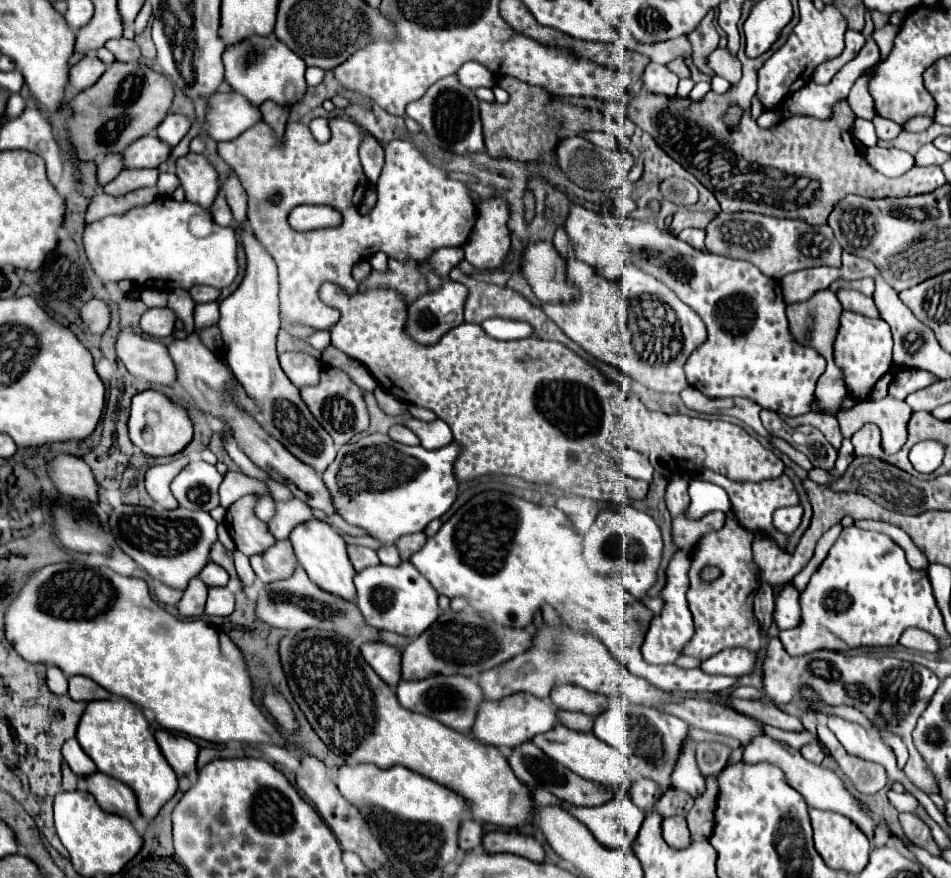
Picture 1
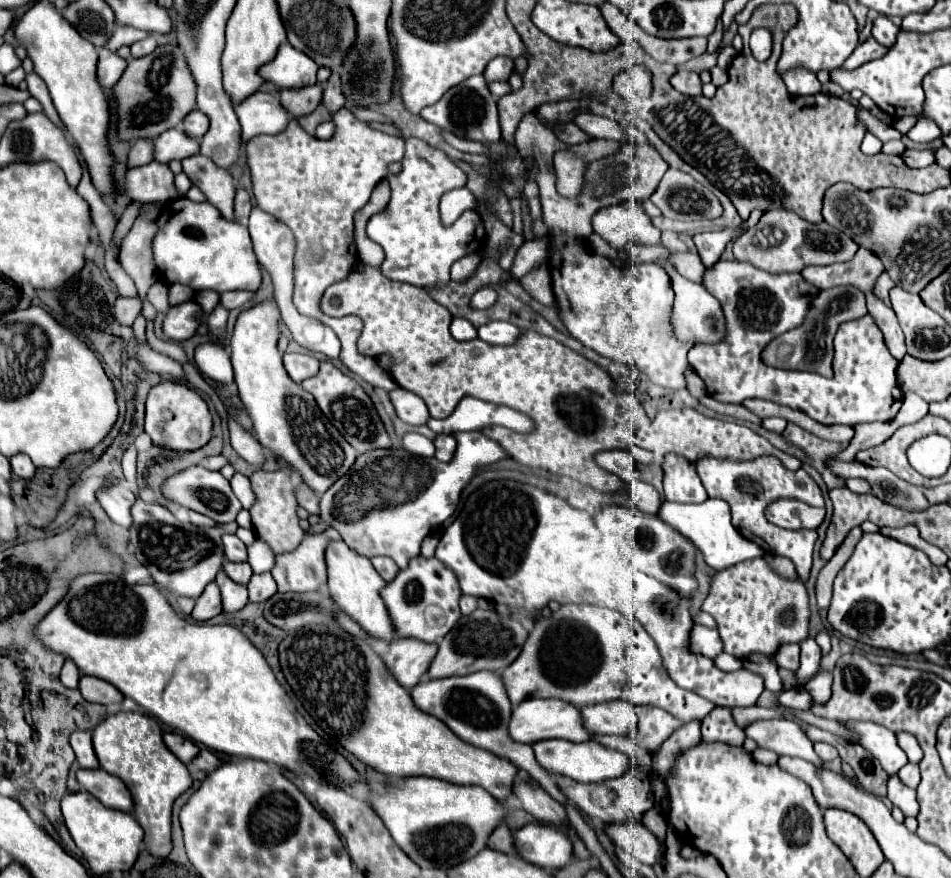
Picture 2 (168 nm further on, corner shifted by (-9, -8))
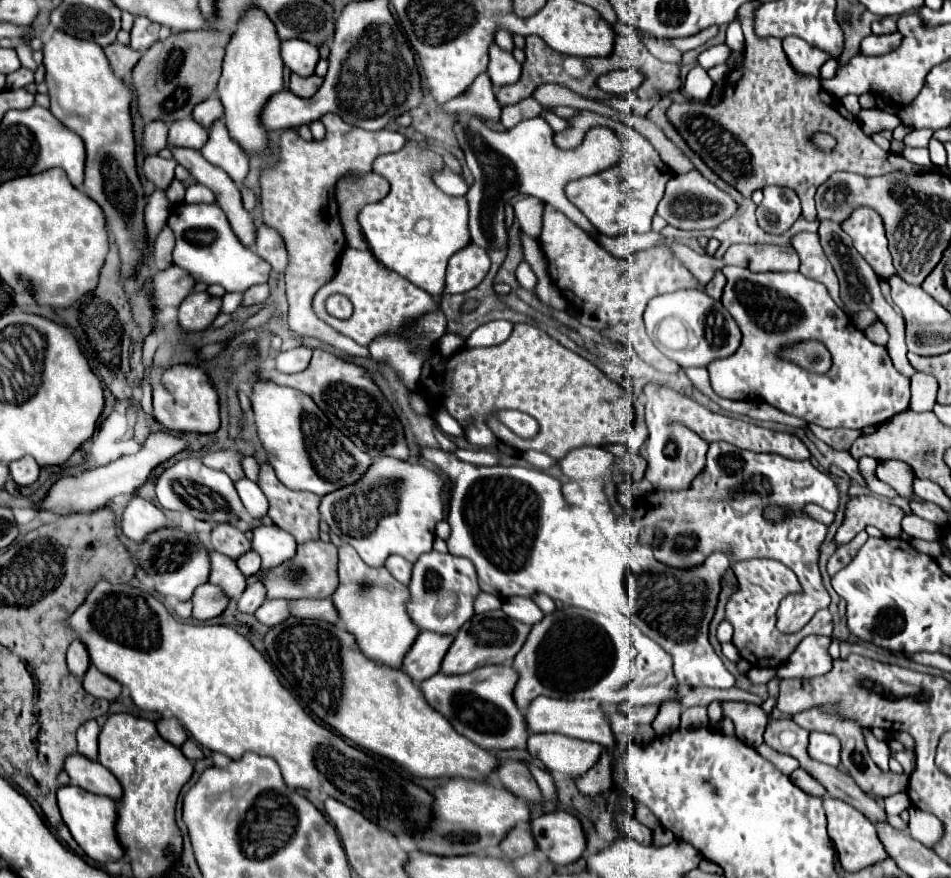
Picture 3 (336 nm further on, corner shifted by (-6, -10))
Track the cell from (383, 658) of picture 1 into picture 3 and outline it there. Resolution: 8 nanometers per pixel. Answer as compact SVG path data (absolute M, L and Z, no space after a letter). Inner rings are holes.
M421 631L403 661L403 671L407 671L417 683L439 673L441 661L451 643L453 635L435 635L433 631Z

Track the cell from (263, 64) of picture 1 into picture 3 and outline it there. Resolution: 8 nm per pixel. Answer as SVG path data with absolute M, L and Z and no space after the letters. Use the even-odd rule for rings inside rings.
M287 39L281 41L281 57L283 63L297 75L309 77L315 71L315 65L319 61L319 49L313 43L307 43L303 39Z

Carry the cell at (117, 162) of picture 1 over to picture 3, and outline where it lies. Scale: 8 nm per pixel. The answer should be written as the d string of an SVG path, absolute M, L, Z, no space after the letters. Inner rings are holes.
M159 119L151 121L145 127L145 139L143 139L145 155L155 155L159 149L167 147L167 131L169 131L169 125Z

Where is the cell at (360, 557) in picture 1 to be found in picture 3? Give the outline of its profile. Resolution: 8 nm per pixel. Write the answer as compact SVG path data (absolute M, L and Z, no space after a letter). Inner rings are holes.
M391 555L391 557L387 559L385 567L387 567L387 569L391 571L391 575L393 575L397 581L401 581L403 585L407 585L407 583L411 581L411 571L413 571L413 563L411 563L411 561L407 561L407 559L399 557L399 555Z

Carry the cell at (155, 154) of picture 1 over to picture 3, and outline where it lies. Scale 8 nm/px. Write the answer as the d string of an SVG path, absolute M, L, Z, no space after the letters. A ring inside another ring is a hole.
M191 117L175 121L169 129L169 147L201 149L205 143L207 143L207 129Z

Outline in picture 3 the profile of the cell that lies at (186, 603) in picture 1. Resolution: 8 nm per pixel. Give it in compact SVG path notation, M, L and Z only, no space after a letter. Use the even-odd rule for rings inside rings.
M205 583L195 589L191 601L193 601L193 617L197 621L207 621L225 611L229 597L223 593L221 587L215 587L213 583Z

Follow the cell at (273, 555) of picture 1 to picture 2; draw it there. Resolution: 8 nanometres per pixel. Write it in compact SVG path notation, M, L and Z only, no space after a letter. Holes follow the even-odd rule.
M330 527L320 535L306 535L298 549L278 555L270 571L278 583L278 591L306 593L320 589L326 583L324 549L332 539L340 539L340 533Z

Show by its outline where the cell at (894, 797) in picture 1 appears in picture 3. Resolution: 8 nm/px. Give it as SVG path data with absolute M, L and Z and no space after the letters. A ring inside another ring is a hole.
M865 729L865 739L867 739L867 749L869 749L869 753L871 753L871 759L875 759L875 763L879 763L879 767L887 771L887 769L889 769L887 761L889 761L889 755L891 755L887 741L875 739L869 729Z

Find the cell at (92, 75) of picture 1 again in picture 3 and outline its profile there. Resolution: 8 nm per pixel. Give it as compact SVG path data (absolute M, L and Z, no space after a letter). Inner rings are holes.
M111 43L111 45L107 45L105 47L105 53L107 53L107 57L109 57L109 61L111 61L111 67L113 67L113 71L115 71L115 75L119 75L121 79L125 79L131 71L133 71L133 67L135 67L135 63L141 59L141 55L143 55L143 51L135 51L135 49L131 49L129 45L121 45L121 43Z

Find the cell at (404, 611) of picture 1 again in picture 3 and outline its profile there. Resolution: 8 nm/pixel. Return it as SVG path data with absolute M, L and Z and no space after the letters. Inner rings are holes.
M429 551L419 557L413 567L413 579L409 583L411 601L407 603L409 617L419 625L423 631L437 631L445 635L453 635L461 629L465 621L475 615L473 603L475 597L481 593L475 565L469 559L455 557L449 553Z

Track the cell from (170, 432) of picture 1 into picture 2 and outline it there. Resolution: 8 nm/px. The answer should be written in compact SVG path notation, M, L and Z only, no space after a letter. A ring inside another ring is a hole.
M164 381L150 389L146 401L144 433L150 435L152 443L170 451L196 451L210 439L212 415L204 399L184 383Z

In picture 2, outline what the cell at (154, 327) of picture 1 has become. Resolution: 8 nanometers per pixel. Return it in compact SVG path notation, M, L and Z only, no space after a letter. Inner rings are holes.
M186 301L182 305L172 307L162 323L162 331L170 341L184 341L194 335L198 325L202 323L204 313L196 301Z

